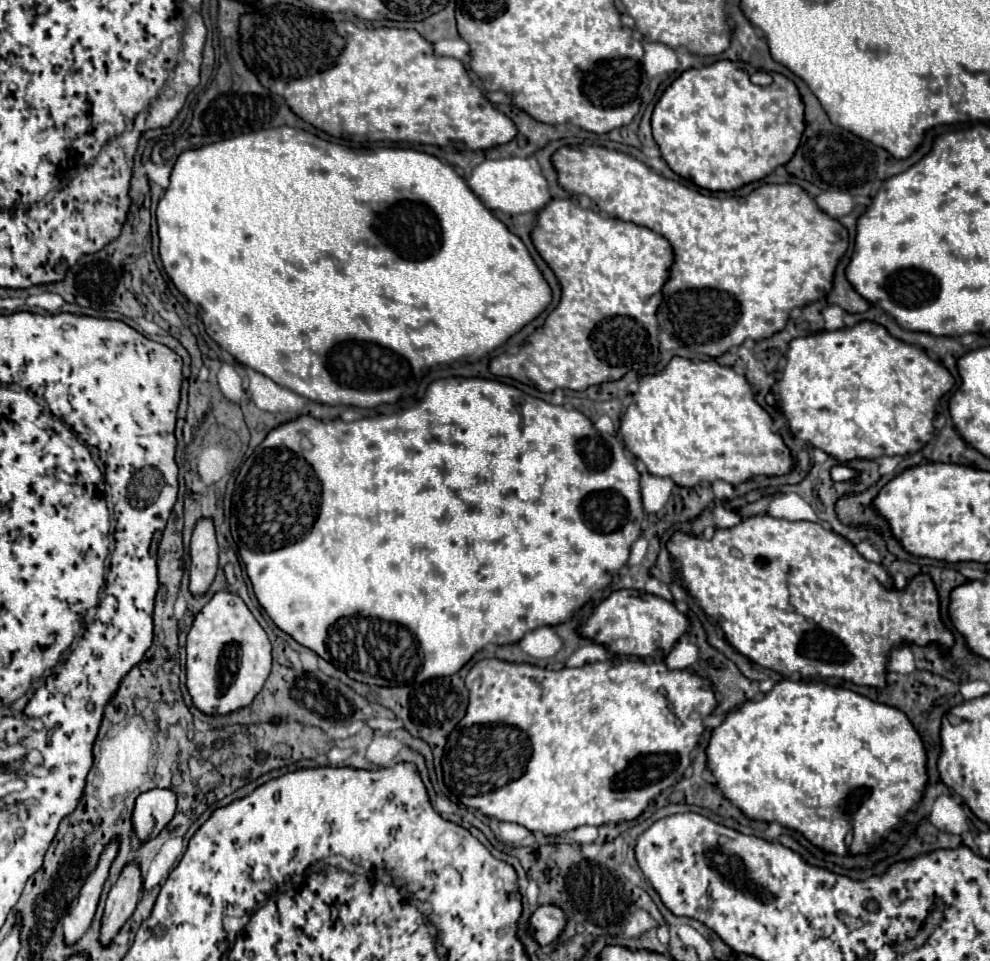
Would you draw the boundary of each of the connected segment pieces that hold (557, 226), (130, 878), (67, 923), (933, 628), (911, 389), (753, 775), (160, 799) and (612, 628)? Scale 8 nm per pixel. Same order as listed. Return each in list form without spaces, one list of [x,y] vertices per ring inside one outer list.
[[[552,199],[552,203],[538,213],[532,241],[556,273],[562,285],[562,301],[548,315],[544,327],[528,337],[528,343],[518,355],[504,353],[492,359],[490,372],[498,377],[510,377],[544,393],[552,393],[554,389],[586,391],[592,385],[618,381],[628,371],[636,371],[640,375],[654,373],[660,363],[660,325],[656,311],[662,303],[662,287],[668,281],[670,267],[674,263],[670,241],[652,229],[582,209],[572,203],[572,199]]]
[[[128,863],[118,881],[112,885],[108,899],[106,899],[106,911],[102,919],[102,933],[100,941],[108,945],[112,937],[120,931],[120,927],[126,923],[126,919],[134,913],[138,901],[142,895],[142,875],[138,863]]]
[[[110,839],[110,843],[106,843],[104,851],[100,853],[100,861],[94,869],[94,873],[86,879],[86,883],[80,889],[80,895],[70,903],[66,915],[64,915],[64,937],[68,945],[74,945],[90,927],[90,921],[94,919],[96,913],[96,905],[102,893],[102,885],[108,879],[108,871],[112,861],[116,859],[120,841]]]
[[[756,515],[750,519],[744,519],[740,525],[732,527],[732,529],[716,529],[714,537],[710,541],[706,539],[698,539],[698,537],[690,537],[684,533],[674,533],[672,539],[668,541],[668,551],[670,555],[680,561],[682,565],[682,581],[684,587],[688,589],[688,593],[698,601],[698,605],[704,609],[706,615],[710,615],[724,631],[726,641],[744,657],[748,657],[752,663],[776,671],[782,677],[794,677],[796,673],[800,677],[838,677],[838,679],[846,679],[852,681],[856,685],[868,685],[868,687],[886,687],[886,671],[888,671],[888,655],[896,649],[900,649],[902,645],[932,645],[936,643],[944,653],[950,651],[954,647],[954,635],[952,631],[942,623],[940,619],[940,599],[938,599],[938,591],[934,581],[930,579],[930,575],[916,575],[912,577],[904,589],[898,589],[890,577],[890,573],[880,565],[880,563],[872,563],[868,559],[864,559],[852,543],[848,543],[844,537],[840,537],[838,533],[834,533],[832,529],[822,527],[820,523],[810,523],[810,521],[784,521],[784,519],[776,519],[770,515]]]
[[[862,321],[850,329],[840,329],[840,331],[822,331],[822,333],[816,333],[816,335],[808,335],[808,337],[798,337],[790,343],[790,349],[788,349],[788,355],[786,355],[786,367],[782,371],[782,379],[776,381],[776,385],[772,387],[772,393],[766,397],[766,401],[770,405],[778,405],[782,409],[782,413],[788,417],[788,423],[790,423],[790,431],[794,433],[796,439],[800,441],[806,441],[822,451],[826,451],[828,455],[832,455],[834,459],[838,461],[850,461],[850,459],[878,459],[878,457],[892,457],[892,455],[912,455],[916,451],[920,451],[934,435],[936,435],[936,429],[934,429],[934,419],[936,419],[936,405],[938,401],[954,387],[954,377],[950,375],[950,371],[930,359],[926,355],[924,349],[916,347],[916,345],[908,345],[896,337],[892,337],[882,325],[876,325],[876,323],[870,323],[870,321]]]
[[[784,679],[782,683],[778,683],[764,697],[754,699],[754,701],[746,701],[742,707],[738,707],[734,713],[730,713],[724,719],[724,723],[712,731],[712,739],[710,739],[710,745],[706,749],[706,755],[708,755],[708,769],[716,777],[722,795],[726,799],[730,799],[736,807],[740,807],[742,813],[746,813],[750,819],[776,821],[782,827],[800,831],[814,847],[818,847],[818,849],[822,849],[826,853],[840,855],[840,857],[850,853],[846,849],[846,837],[852,839],[850,849],[852,849],[854,855],[872,853],[878,847],[878,841],[882,841],[886,837],[886,833],[892,831],[898,823],[902,823],[904,815],[908,815],[908,811],[916,803],[922,801],[924,791],[926,791],[926,781],[928,781],[928,775],[926,775],[926,749],[924,749],[924,743],[922,743],[918,731],[914,729],[914,725],[906,717],[906,713],[902,713],[896,707],[884,705],[884,703],[874,703],[868,697],[858,695],[854,691],[848,691],[848,689],[828,687],[824,683],[790,681],[790,679]]]
[[[150,789],[136,799],[132,825],[140,841],[156,837],[176,813],[176,793],[172,789]]]
[[[636,589],[614,591],[604,599],[592,613],[592,617],[580,627],[580,633],[596,643],[606,645],[616,655],[636,655],[636,657],[666,657],[680,637],[688,631],[688,617],[680,613],[674,603],[648,595]]]

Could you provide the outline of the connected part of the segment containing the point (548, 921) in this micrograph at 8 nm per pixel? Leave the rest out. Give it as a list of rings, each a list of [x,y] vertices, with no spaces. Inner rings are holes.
[[[542,905],[534,911],[532,919],[532,933],[540,945],[550,945],[558,939],[566,929],[566,913],[556,905]]]

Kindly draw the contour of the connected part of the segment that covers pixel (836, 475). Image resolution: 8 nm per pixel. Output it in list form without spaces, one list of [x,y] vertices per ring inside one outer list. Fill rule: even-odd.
[[[836,465],[836,467],[830,471],[830,475],[832,475],[834,481],[850,481],[850,479],[858,477],[860,473],[854,471],[854,469],[848,469],[846,465]]]

